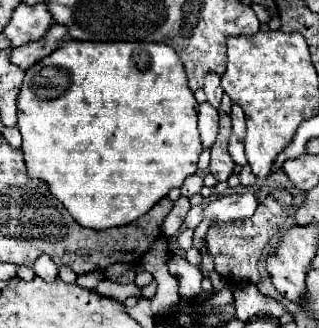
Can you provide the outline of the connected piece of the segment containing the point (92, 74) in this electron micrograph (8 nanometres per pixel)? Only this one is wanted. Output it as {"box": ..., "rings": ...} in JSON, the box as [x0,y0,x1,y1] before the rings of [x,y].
{"box":[17,41,203,229],"rings":[[[63,41],[59,49],[55,49],[49,57],[41,59],[33,69],[25,71],[25,81],[17,99],[19,107],[19,131],[23,137],[23,159],[29,177],[41,179],[49,185],[51,193],[65,205],[71,217],[89,229],[111,229],[129,225],[135,219],[143,217],[153,205],[157,205],[173,187],[181,187],[183,181],[197,171],[197,159],[203,151],[199,143],[199,129],[197,129],[197,111],[199,103],[193,97],[193,91],[187,85],[187,73],[181,65],[181,59],[169,45],[163,43],[103,43],[103,41]]]}

